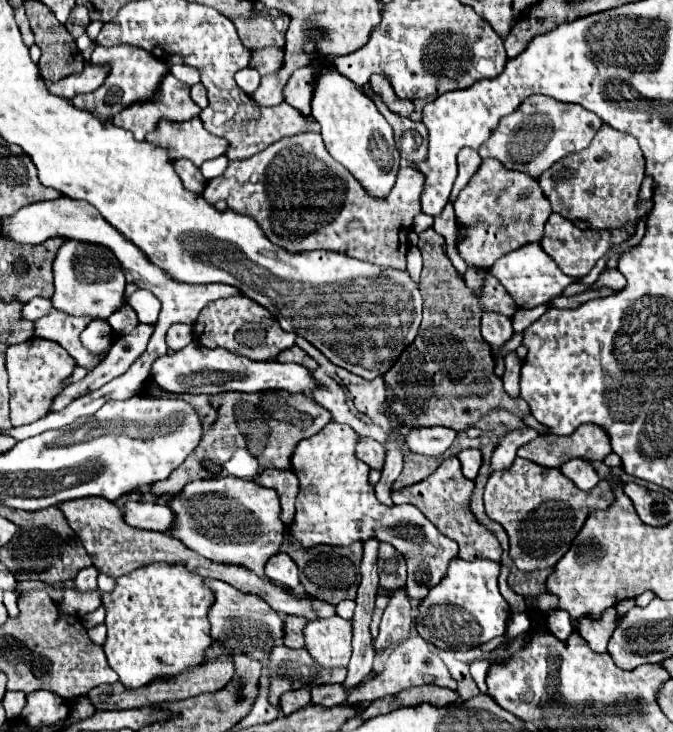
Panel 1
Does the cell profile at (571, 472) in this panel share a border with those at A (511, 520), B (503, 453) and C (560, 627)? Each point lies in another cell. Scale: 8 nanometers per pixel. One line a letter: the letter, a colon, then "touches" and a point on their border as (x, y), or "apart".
A: touches (574, 482)
B: apart
C: apart

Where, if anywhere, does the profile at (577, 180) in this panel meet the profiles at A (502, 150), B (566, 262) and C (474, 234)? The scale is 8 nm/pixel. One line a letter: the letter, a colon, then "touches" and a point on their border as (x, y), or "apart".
A: touches (572, 152)
B: touches (610, 230)
C: touches (545, 195)

